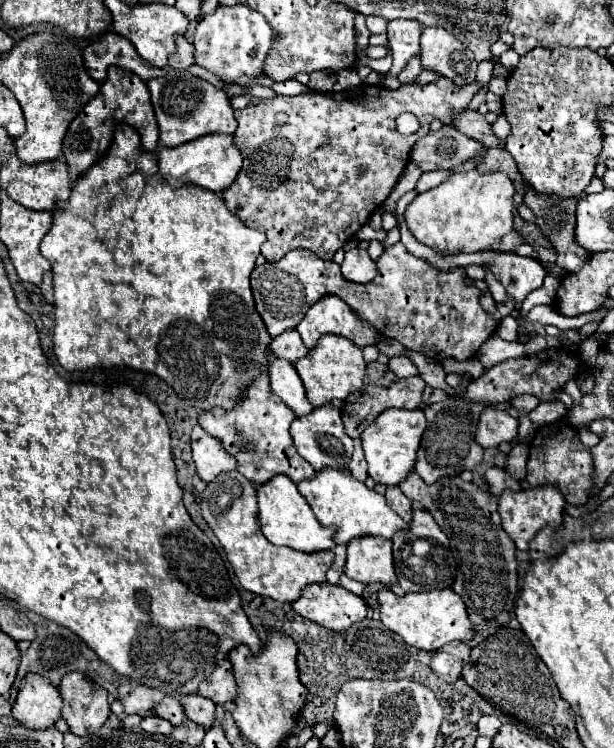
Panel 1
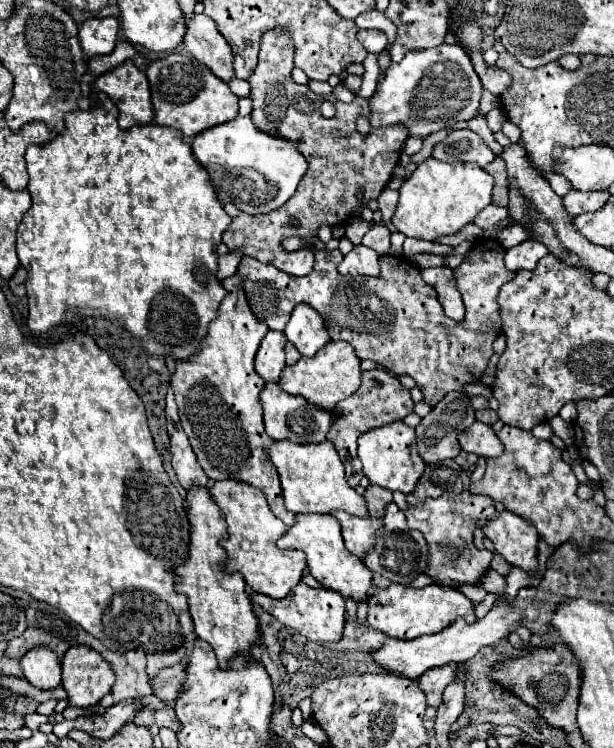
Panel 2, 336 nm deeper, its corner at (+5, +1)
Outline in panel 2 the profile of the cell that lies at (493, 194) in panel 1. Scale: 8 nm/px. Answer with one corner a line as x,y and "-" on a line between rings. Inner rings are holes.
428,157
400,187
400,201
392,225
406,237
436,241
458,233
492,203
494,179
476,163
442,163

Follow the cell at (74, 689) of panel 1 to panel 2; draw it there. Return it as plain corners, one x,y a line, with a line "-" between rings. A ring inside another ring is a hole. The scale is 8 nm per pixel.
86,645
66,651
62,659
62,687
72,707
94,707
114,685
112,667

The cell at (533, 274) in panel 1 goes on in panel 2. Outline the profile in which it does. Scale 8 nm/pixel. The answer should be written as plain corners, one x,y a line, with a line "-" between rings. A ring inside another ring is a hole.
528,239
528,241
508,249
504,255
504,263
506,263
506,269
510,269
510,271
534,269
544,255
548,255
548,249
540,241

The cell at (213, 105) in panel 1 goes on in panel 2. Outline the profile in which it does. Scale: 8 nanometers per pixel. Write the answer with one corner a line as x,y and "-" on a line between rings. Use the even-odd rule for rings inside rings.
172,53
164,59
152,61
146,69
146,77
150,83
156,125
176,129
184,139
192,139
204,129
232,121
238,115
238,97
230,91
228,83
220,81
192,55

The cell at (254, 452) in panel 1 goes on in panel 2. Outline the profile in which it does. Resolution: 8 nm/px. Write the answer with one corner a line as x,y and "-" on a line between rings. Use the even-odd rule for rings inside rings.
228,277
222,285
228,295
220,303
218,317
210,323
200,351
190,361
176,363
170,387
180,409
182,427
206,475
214,481
226,477
240,479
262,489
272,513
290,527
294,513
284,507
280,479
266,453
266,445
272,445
274,439
268,437
262,421
260,389
264,389
264,381
254,371
254,355
268,327
250,311
240,277

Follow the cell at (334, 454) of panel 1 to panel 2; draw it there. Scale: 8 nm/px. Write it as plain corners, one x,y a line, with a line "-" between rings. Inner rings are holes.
268,383
262,389
260,403
264,409
266,433
272,439
288,439
294,443
322,443
326,439
330,425
332,425
330,411
304,401
304,397
292,397
284,389
280,389
280,385
274,385
274,383

